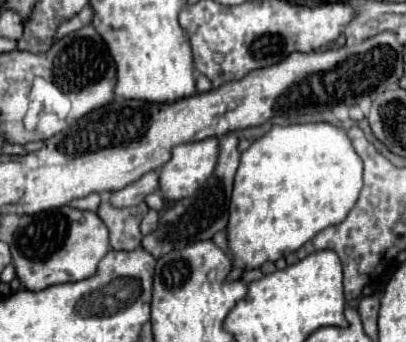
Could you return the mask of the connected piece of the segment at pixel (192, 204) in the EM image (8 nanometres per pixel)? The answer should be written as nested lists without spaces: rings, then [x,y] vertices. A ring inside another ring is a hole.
[[[227,132],[225,136],[219,138],[219,156],[217,156],[217,166],[215,166],[211,178],[205,182],[205,186],[201,190],[195,192],[195,196],[183,198],[183,200],[175,202],[171,208],[167,208],[165,212],[161,212],[159,230],[149,236],[143,236],[141,246],[147,252],[151,252],[155,258],[159,258],[171,250],[189,246],[191,242],[209,240],[215,232],[219,232],[227,226],[229,198],[231,198],[231,190],[233,190],[233,178],[235,178],[235,172],[239,166],[237,144],[239,144],[239,136],[235,132]]]

